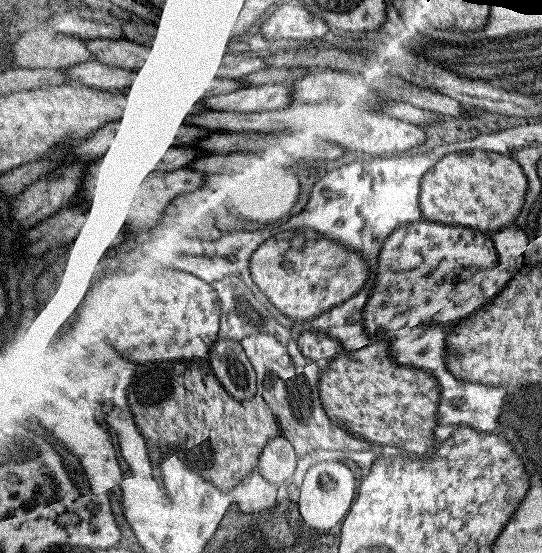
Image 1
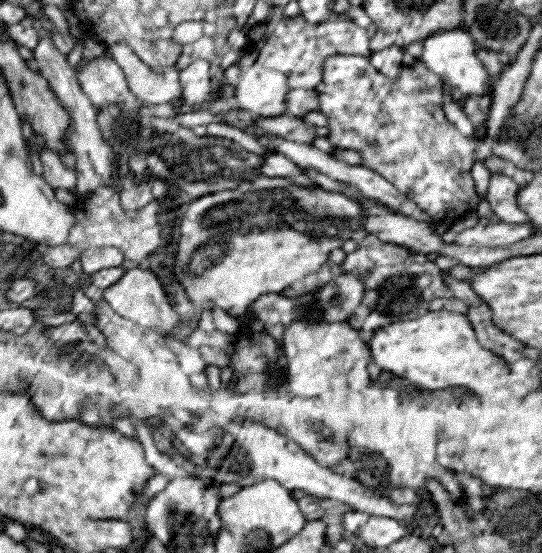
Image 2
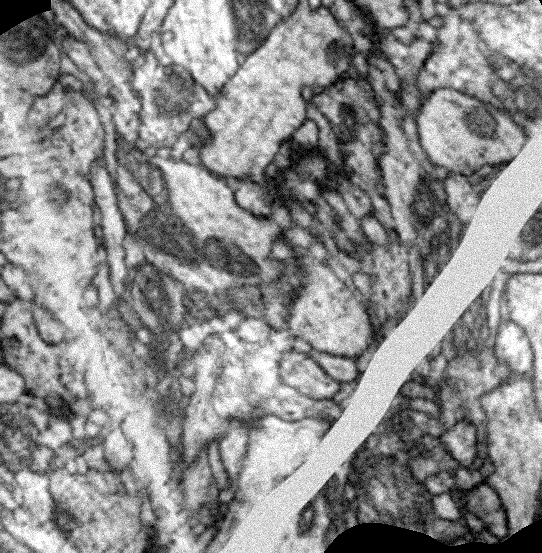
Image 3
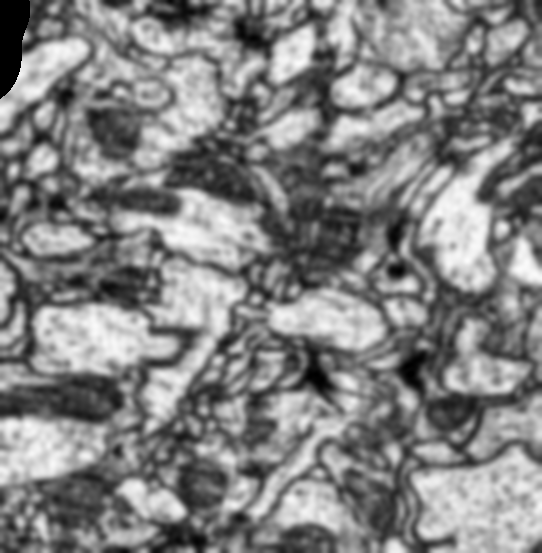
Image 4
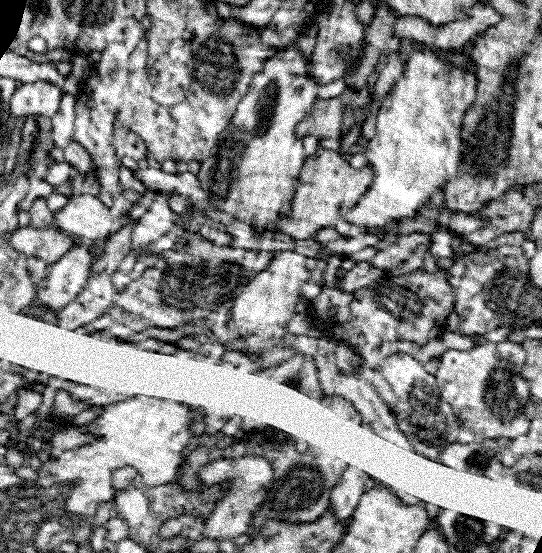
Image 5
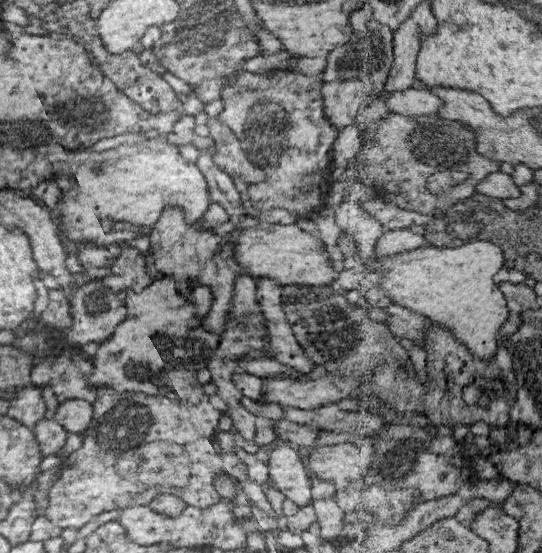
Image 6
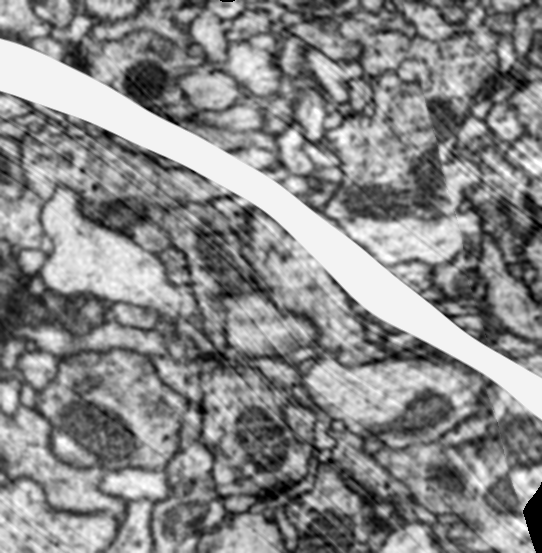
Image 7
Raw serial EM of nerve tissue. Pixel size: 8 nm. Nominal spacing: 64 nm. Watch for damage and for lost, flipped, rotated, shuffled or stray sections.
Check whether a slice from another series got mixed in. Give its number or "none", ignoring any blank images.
1

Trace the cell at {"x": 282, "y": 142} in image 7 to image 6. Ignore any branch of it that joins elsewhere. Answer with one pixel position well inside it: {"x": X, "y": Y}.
{"x": 250, "y": 385}

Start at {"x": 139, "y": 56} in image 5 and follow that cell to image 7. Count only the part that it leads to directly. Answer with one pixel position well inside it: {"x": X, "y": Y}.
{"x": 411, "y": 71}

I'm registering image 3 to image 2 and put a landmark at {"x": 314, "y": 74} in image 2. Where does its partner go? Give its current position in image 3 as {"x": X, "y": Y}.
{"x": 68, "y": 336}

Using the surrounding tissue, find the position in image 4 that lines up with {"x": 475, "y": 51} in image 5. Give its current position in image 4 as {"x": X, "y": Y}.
{"x": 17, "y": 359}

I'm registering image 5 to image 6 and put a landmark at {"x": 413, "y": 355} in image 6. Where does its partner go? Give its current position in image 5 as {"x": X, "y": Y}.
{"x": 121, "y": 338}

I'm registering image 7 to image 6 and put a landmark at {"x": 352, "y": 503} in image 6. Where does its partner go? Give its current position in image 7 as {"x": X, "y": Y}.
{"x": 184, "y": 48}

